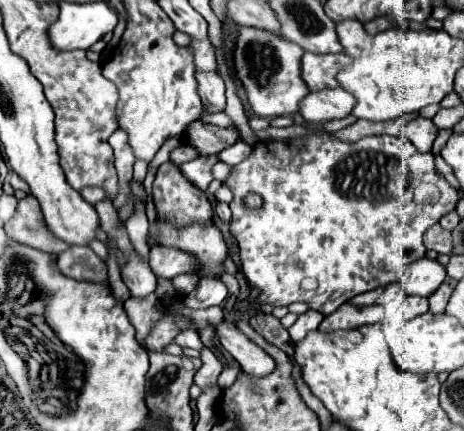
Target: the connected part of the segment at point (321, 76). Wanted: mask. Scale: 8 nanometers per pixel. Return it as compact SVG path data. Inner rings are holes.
M304 52L302 56L302 78L308 84L310 92L324 90L324 88L336 88L340 86L336 80L336 72L340 72L344 66L352 62L346 54L312 54Z

